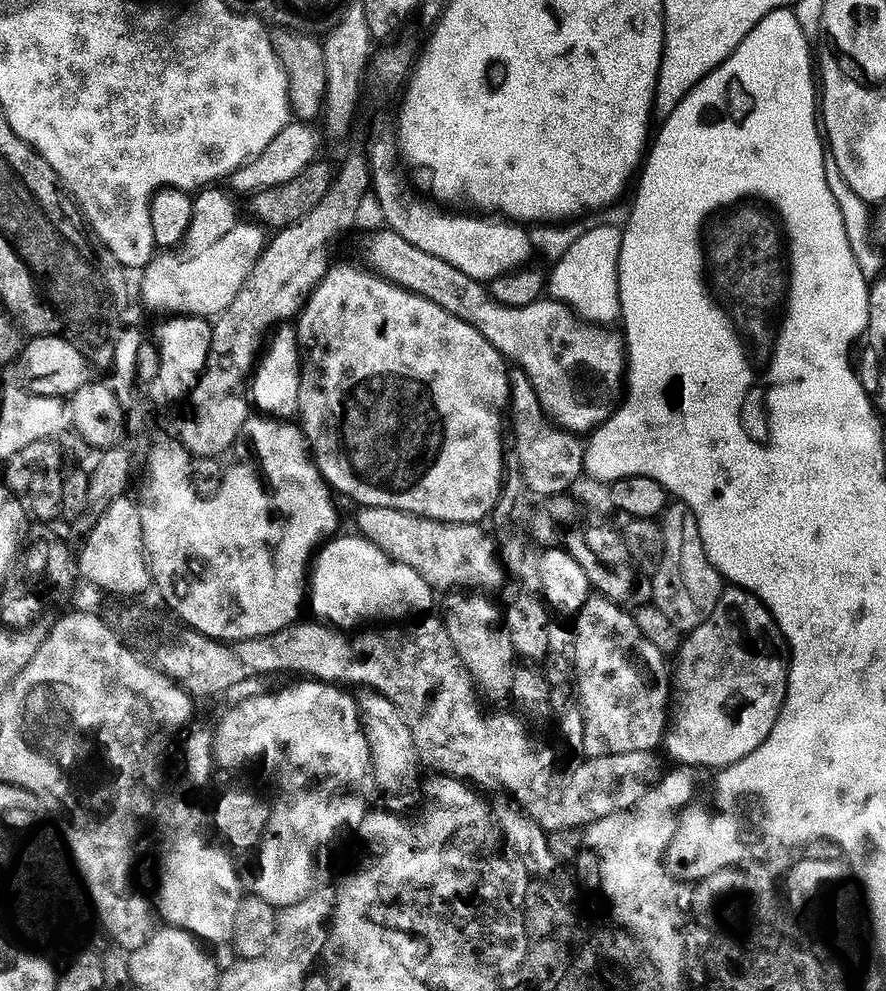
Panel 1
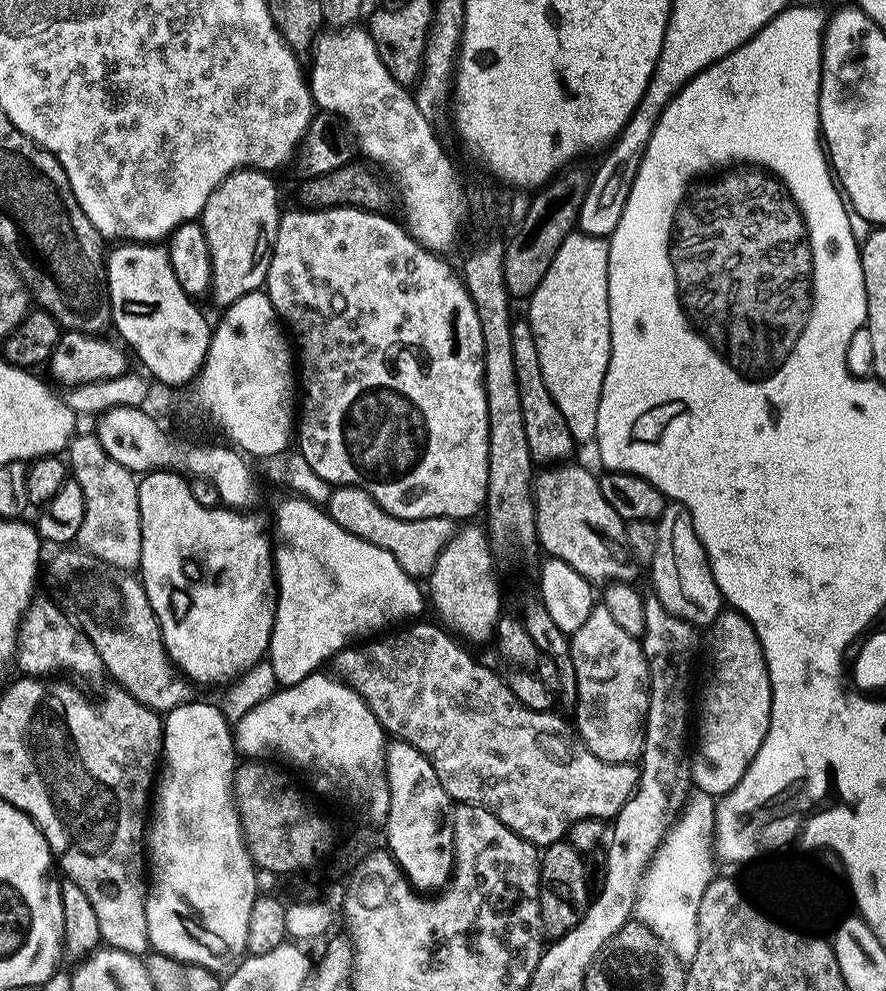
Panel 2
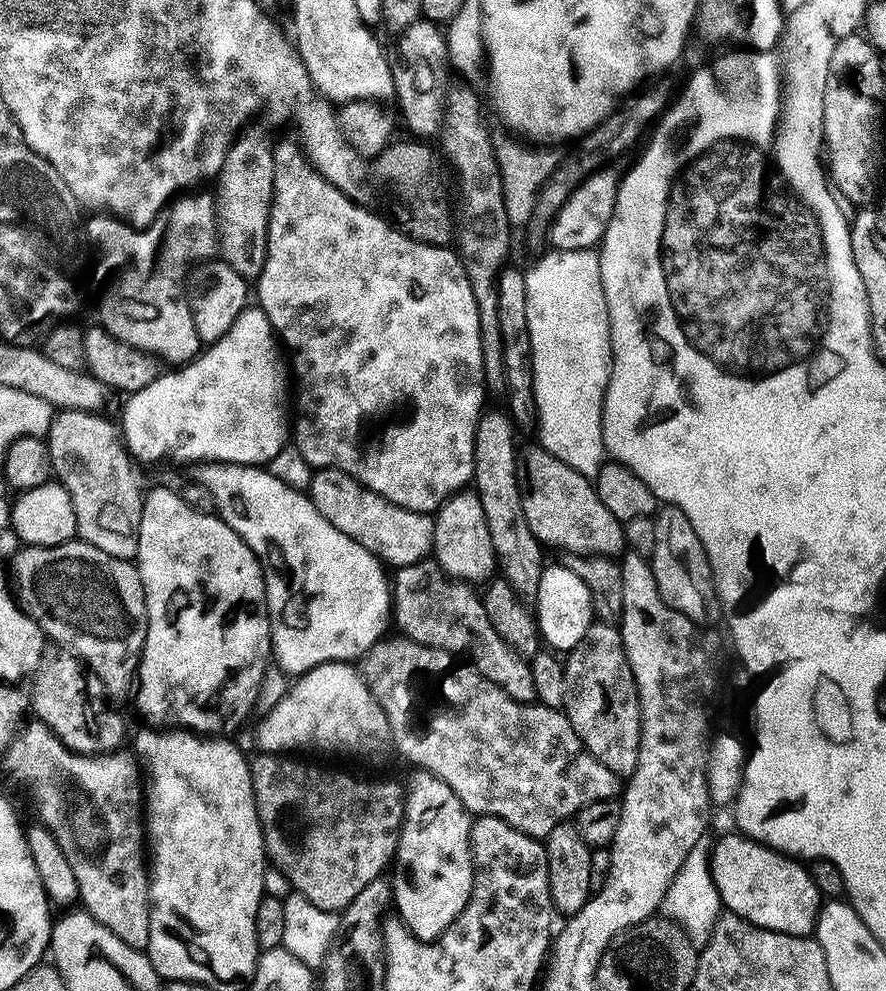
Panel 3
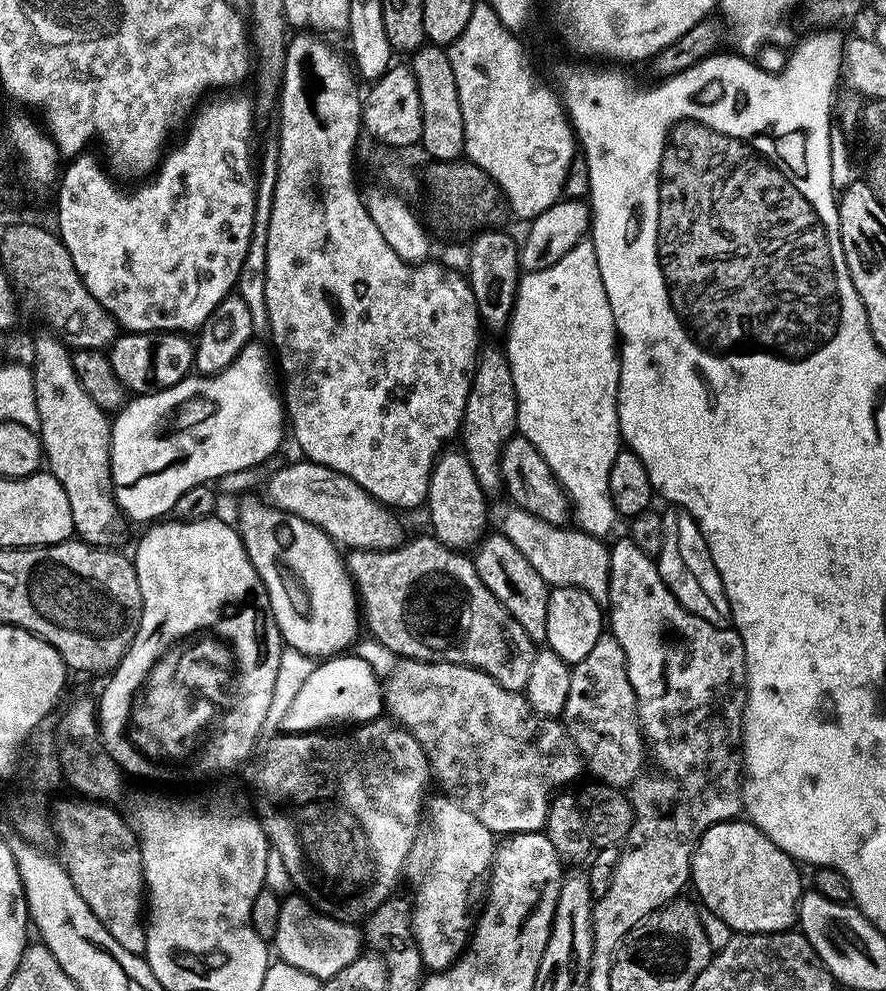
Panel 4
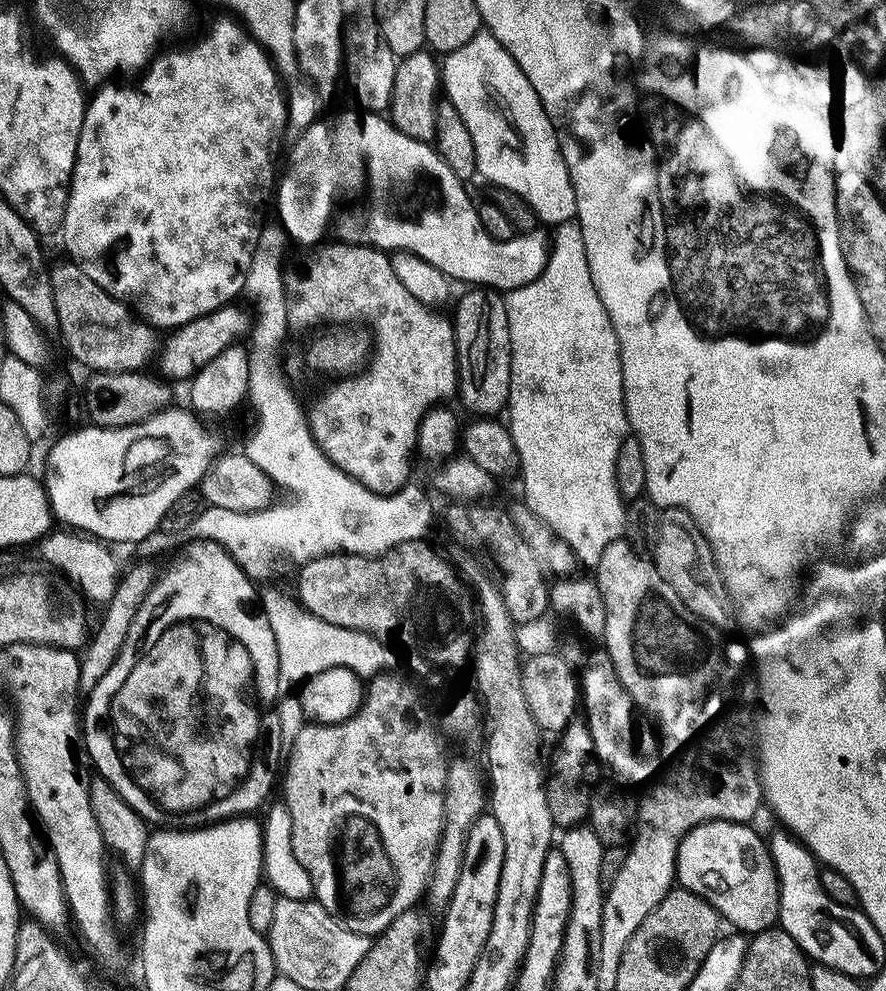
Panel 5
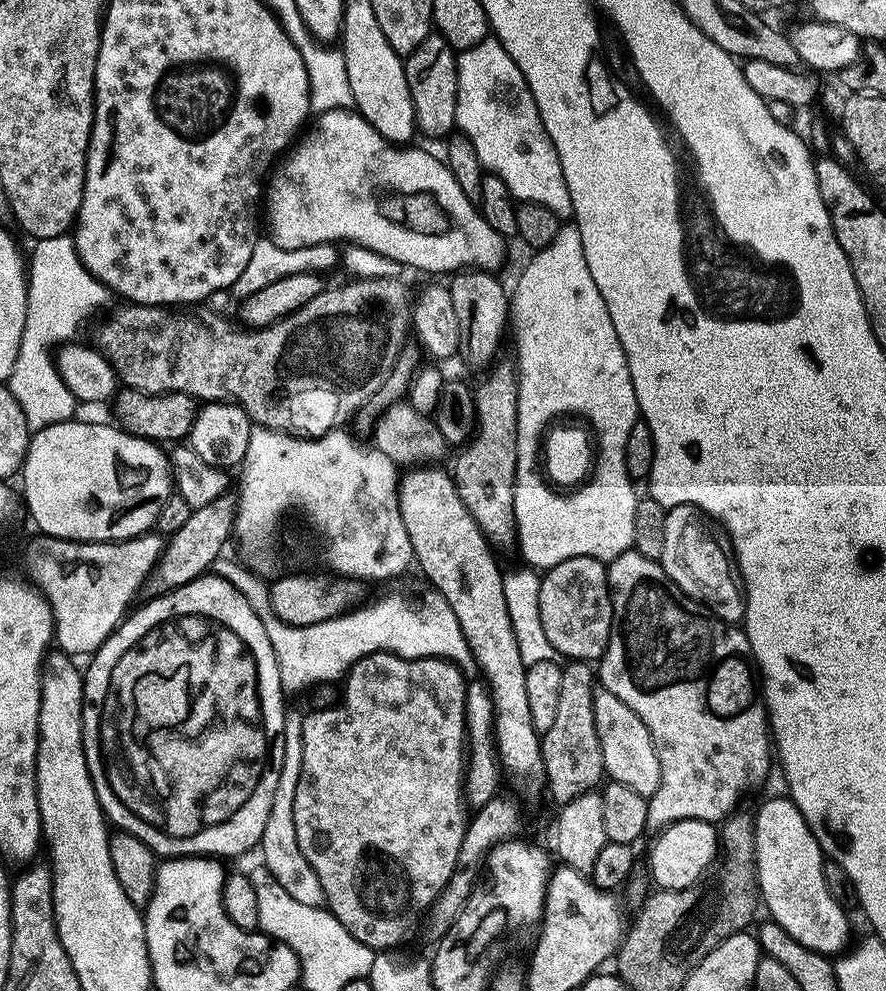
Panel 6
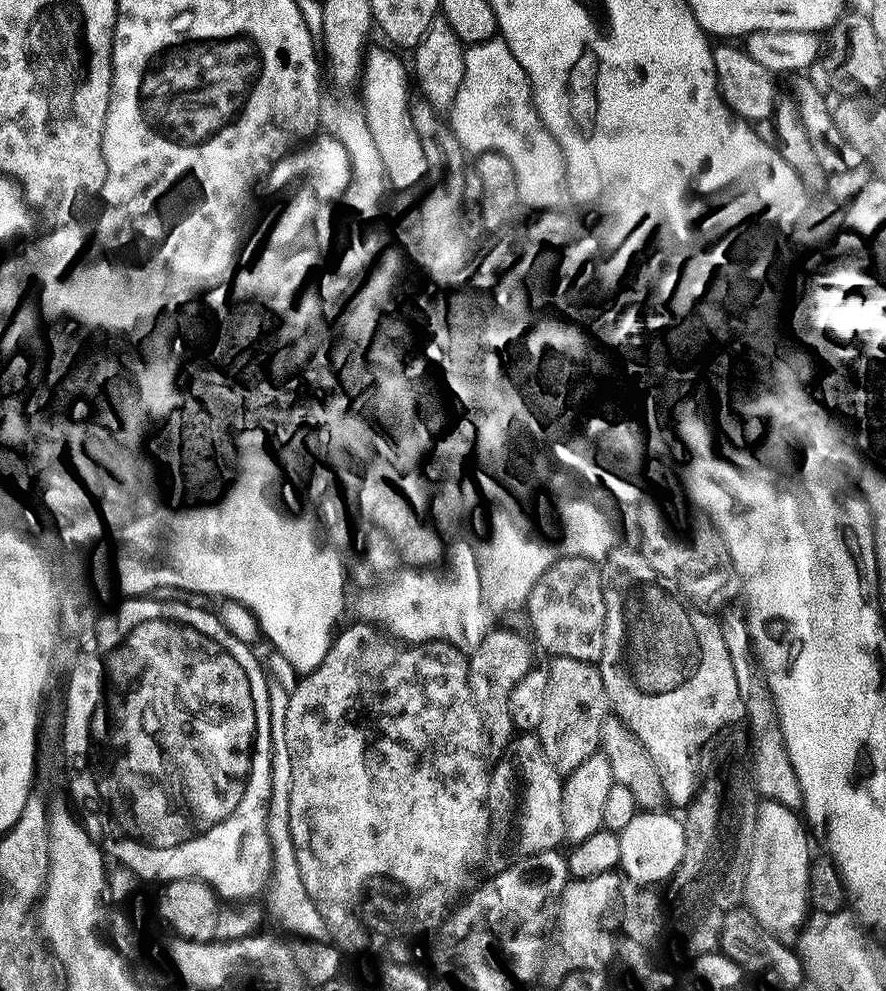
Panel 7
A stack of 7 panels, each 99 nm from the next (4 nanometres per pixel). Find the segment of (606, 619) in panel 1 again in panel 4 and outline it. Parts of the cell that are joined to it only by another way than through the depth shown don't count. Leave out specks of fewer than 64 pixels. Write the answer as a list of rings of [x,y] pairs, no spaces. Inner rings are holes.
[[[604,634],[594,650],[573,667],[570,702],[563,719],[580,748],[587,769],[597,776],[599,783],[628,790],[645,775],[650,744],[642,723],[640,703],[630,682],[626,654],[612,635]]]

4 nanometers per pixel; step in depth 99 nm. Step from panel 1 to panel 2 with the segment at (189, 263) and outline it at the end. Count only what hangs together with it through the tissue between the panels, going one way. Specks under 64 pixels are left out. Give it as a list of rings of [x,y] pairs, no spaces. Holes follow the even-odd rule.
[[[259,169],[235,172],[210,196],[201,216],[200,225],[211,252],[212,297],[221,308],[232,307],[246,294],[267,285],[282,215],[280,194],[272,179]]]

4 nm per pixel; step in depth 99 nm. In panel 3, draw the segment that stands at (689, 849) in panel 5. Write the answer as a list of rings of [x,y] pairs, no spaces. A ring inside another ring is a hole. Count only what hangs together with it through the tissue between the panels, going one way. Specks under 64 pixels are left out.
[[[743,834],[735,835],[716,840],[711,849],[712,874],[723,907],[759,928],[783,936],[811,937],[819,922],[822,895],[809,869],[799,859],[757,844]]]

